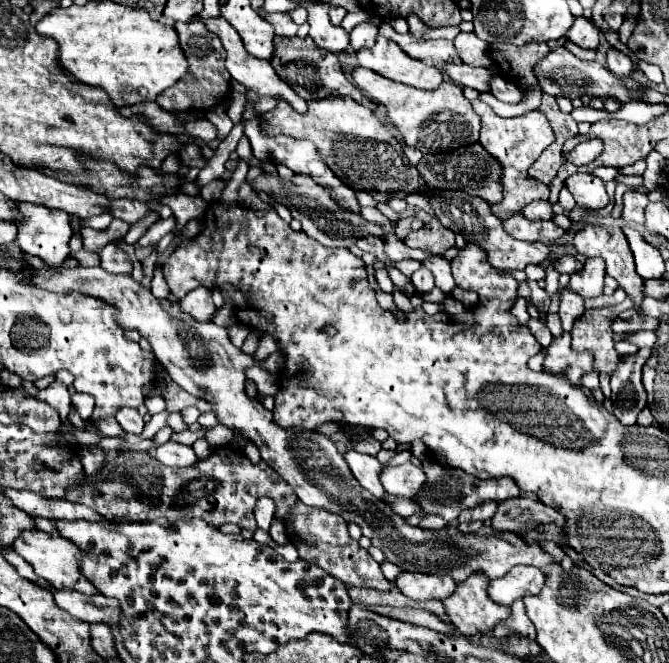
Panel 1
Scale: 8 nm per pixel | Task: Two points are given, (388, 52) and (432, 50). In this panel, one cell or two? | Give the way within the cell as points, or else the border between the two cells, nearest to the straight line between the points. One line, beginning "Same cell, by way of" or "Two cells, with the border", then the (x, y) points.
Two cells, with the border (379, 36), (386, 37), (389, 41), (394, 41), (407, 55), (415, 57), (416, 60), (422, 60), (426, 64), (442, 68)

